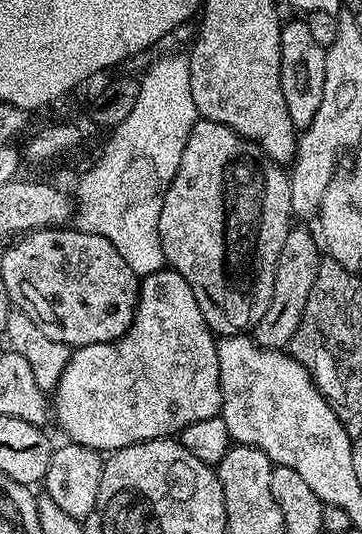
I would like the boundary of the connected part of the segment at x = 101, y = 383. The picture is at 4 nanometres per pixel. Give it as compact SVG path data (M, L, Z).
M165 266L153 274L142 277L139 285L139 305L135 307L135 317L131 323L130 330L119 340L110 340L107 344L90 344L81 346L72 351L69 362L59 379L53 393L53 420L63 427L63 432L68 441L72 444L89 446L94 452L100 454L110 454L119 448L140 444L146 440L161 440L174 437L182 432L185 426L193 426L193 422L205 422L205 418L213 418L220 415L223 407L223 391L219 381L218 370L218 350L216 348L216 337L213 335L211 327L205 322L201 314L201 306L197 306L197 298L193 298L193 290L189 290L189 282L181 278L175 269Z

